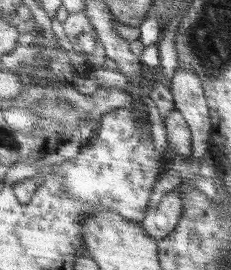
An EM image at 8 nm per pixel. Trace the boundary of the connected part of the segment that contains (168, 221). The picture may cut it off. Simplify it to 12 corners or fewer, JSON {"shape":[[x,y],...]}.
{"shape":[[180,181],[141,221],[150,238],[159,241],[176,227],[180,195],[196,189]]}

